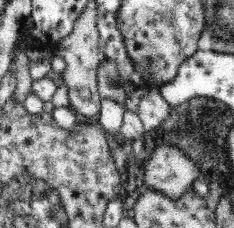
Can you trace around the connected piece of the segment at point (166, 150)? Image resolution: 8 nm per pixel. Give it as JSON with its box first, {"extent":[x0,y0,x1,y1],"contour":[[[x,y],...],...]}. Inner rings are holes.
{"extent":[143,136,201,199],"contour":[[[181,136],[181,146],[154,146],[151,148],[151,156],[143,166],[145,190],[153,189],[167,195],[170,199],[179,199],[183,193],[190,191],[193,181],[201,177],[199,167],[183,153],[183,136]]]}

